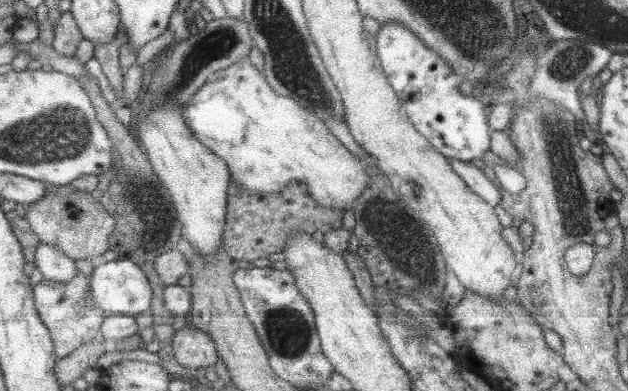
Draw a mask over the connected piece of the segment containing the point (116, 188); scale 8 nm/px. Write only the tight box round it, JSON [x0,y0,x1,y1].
[79,74,185,351]

